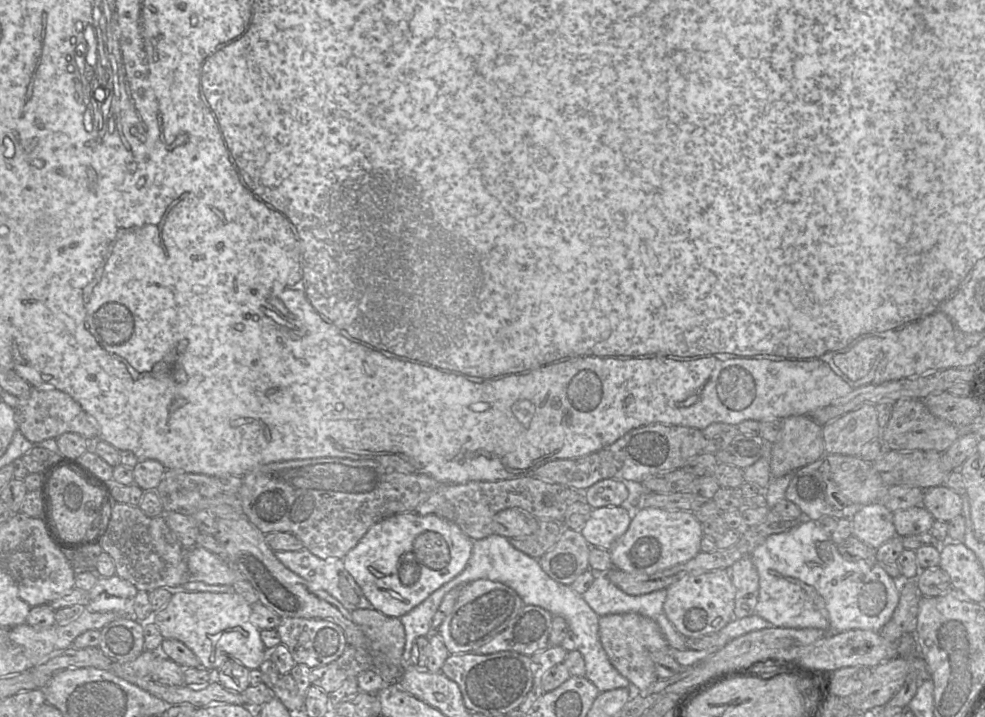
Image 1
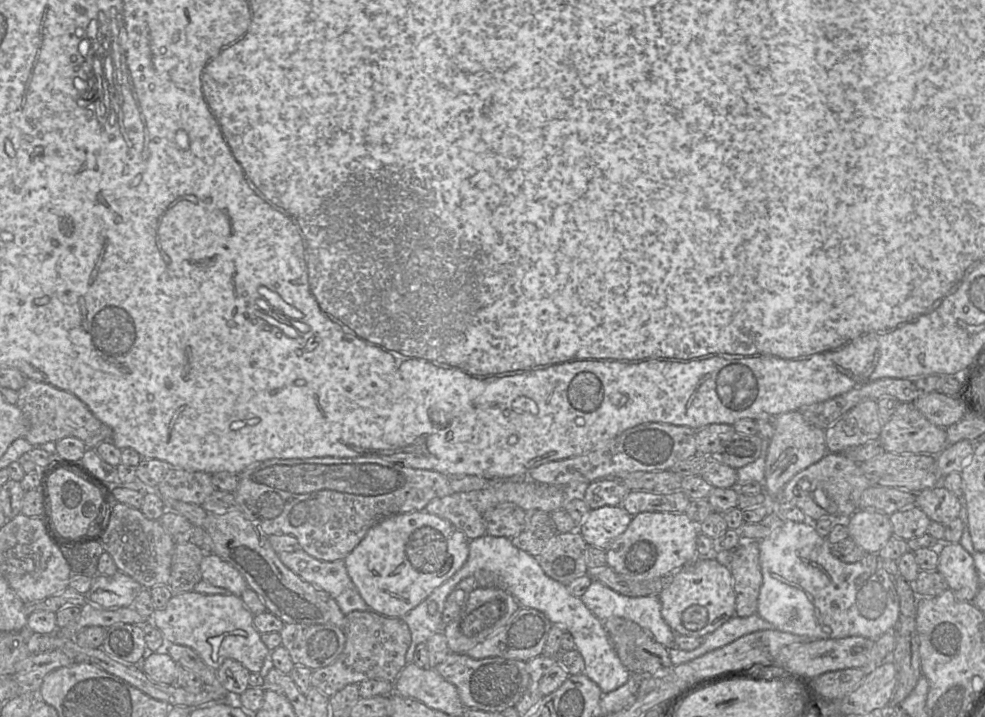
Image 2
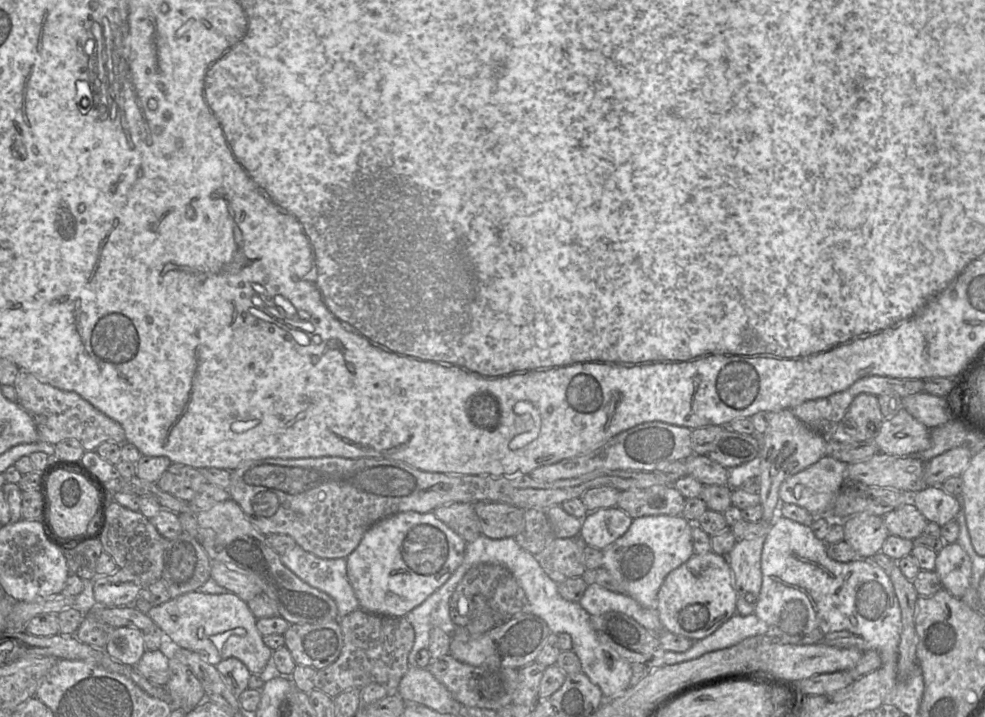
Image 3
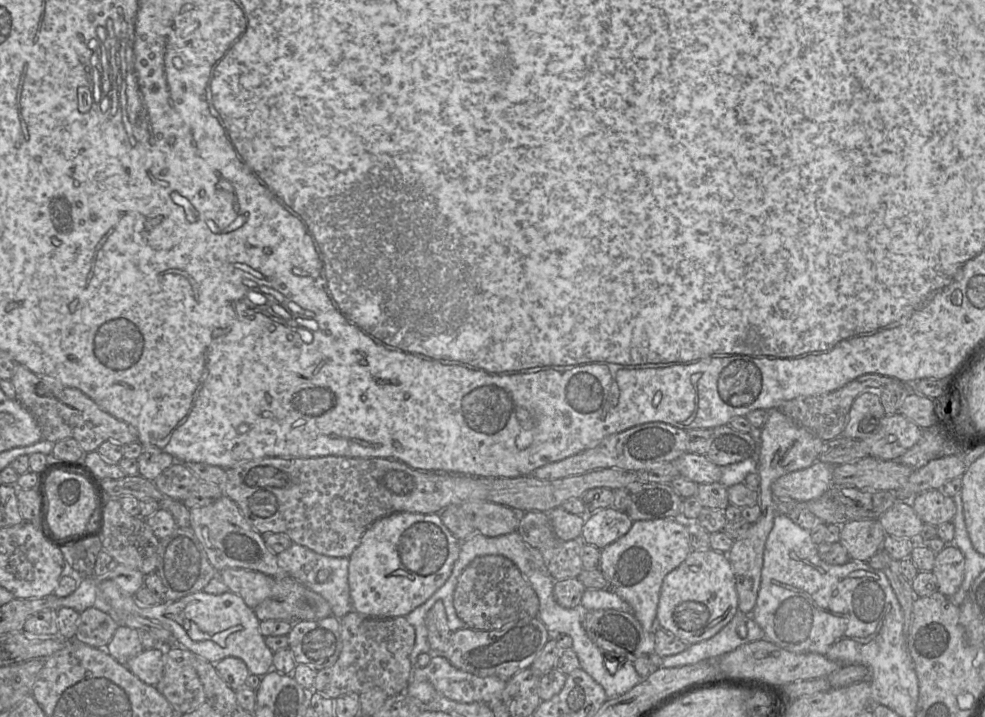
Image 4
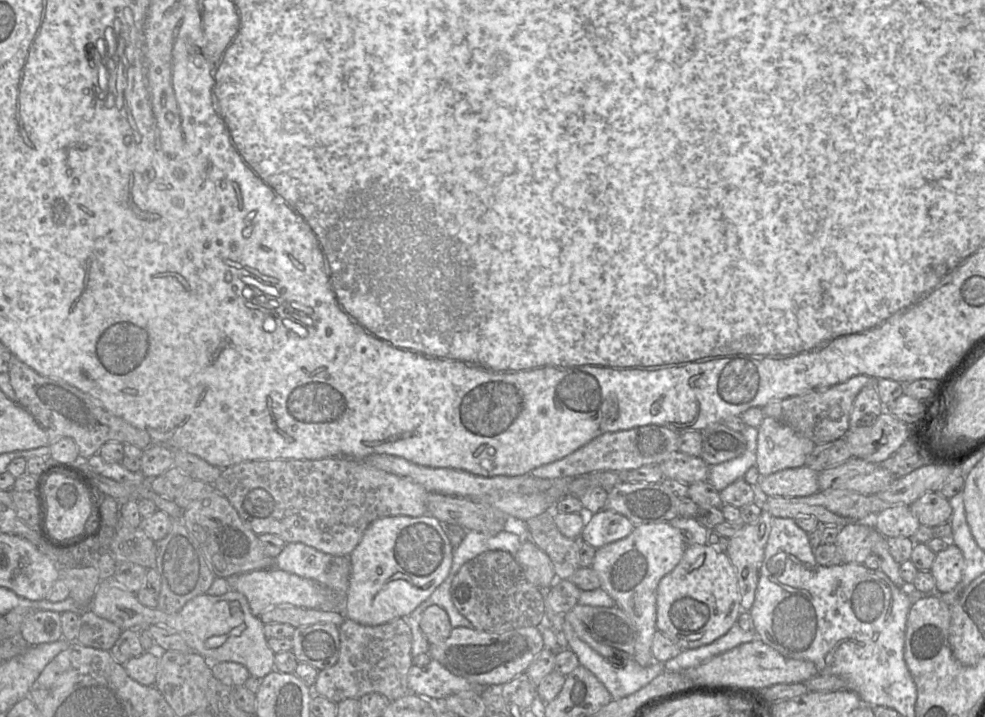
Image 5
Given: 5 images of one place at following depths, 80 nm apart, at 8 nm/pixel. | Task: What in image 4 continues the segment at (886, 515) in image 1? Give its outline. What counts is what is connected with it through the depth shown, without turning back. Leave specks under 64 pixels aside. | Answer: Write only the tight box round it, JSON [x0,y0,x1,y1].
[839,519,886,561]

